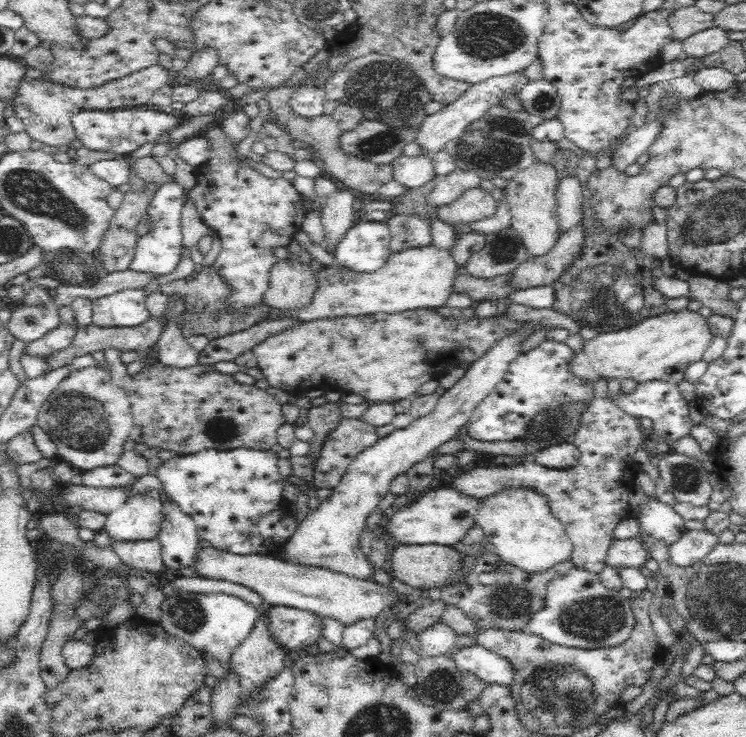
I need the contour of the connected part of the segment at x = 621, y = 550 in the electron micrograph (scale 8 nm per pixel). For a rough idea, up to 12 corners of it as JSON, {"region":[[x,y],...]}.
{"region":[[613,538],[605,563],[640,568],[650,558],[640,538]]}

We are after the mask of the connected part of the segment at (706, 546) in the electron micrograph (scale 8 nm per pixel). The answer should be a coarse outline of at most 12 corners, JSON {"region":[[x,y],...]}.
{"region":[[689,531],[667,550],[668,563],[688,569],[718,544],[716,535]]}

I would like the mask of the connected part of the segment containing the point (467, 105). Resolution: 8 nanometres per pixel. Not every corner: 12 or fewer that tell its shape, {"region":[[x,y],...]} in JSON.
{"region":[[520,73],[477,83],[429,115],[414,141],[431,156],[490,106],[527,84]]}

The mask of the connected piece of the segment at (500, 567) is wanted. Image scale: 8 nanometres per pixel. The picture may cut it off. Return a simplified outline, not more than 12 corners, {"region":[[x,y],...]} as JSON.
{"region":[[486,556],[441,600],[479,630],[530,633],[564,560],[531,574]]}

